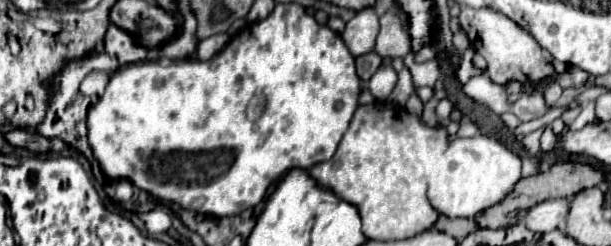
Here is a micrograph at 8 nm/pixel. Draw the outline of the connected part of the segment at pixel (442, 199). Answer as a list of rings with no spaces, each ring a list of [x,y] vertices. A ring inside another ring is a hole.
[[[483,134],[473,138],[455,138],[441,160],[437,178],[429,184],[427,196],[433,208],[443,216],[475,218],[505,200],[521,178],[521,158],[495,138]]]

